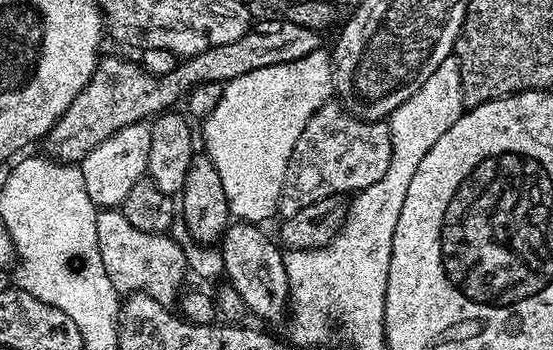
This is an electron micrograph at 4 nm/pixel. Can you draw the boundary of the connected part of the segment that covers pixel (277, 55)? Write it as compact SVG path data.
M286 16L264 18L261 22L259 19L253 21L242 40L234 40L234 44L222 44L192 58L185 58L174 72L161 78L149 74L143 65L136 63L135 66L134 63L123 62L120 58L101 57L86 88L82 88L74 104L70 104L70 108L62 112L62 116L52 125L50 132L44 135L43 153L57 162L79 164L87 154L94 152L94 148L98 148L98 144L102 144L102 140L110 140L114 132L175 107L172 105L179 98L181 101L196 83L223 84L246 72L258 72L258 68L291 66L302 60L302 56L321 49L320 38L321 35L317 31L302 28L302 24L294 24Z

